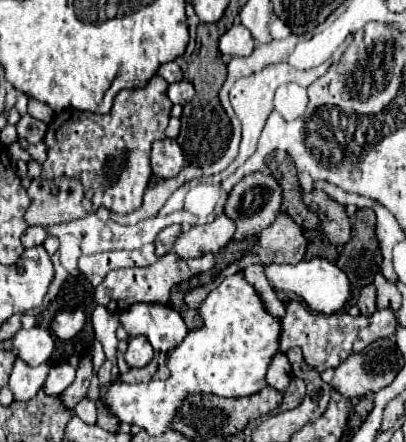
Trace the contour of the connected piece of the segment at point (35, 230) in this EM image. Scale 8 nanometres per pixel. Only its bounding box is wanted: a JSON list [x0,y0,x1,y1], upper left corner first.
[21,226,47,248]

